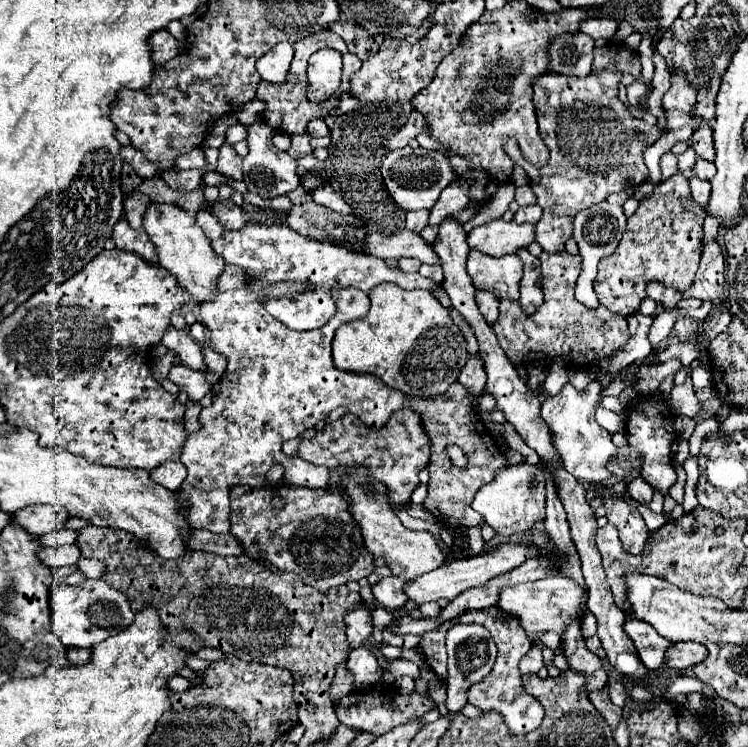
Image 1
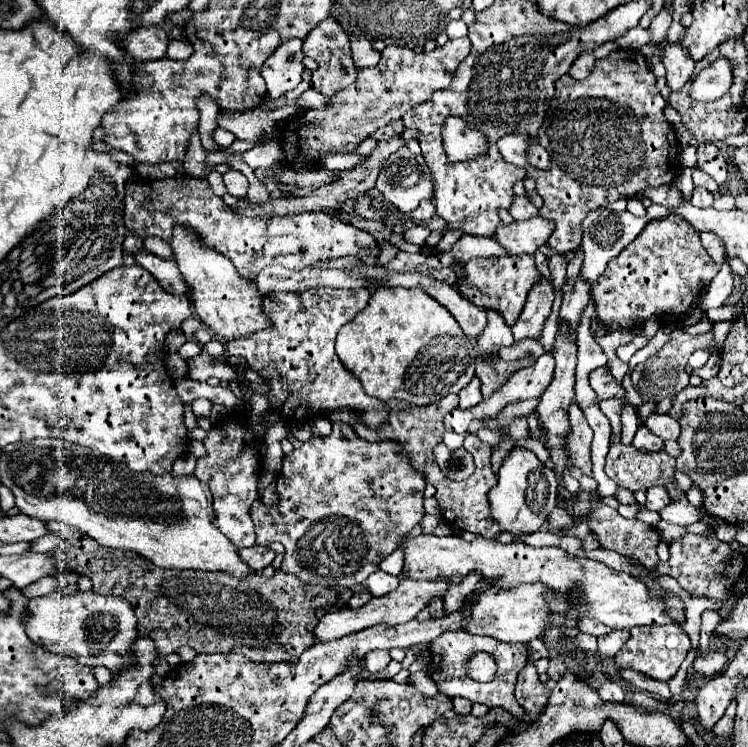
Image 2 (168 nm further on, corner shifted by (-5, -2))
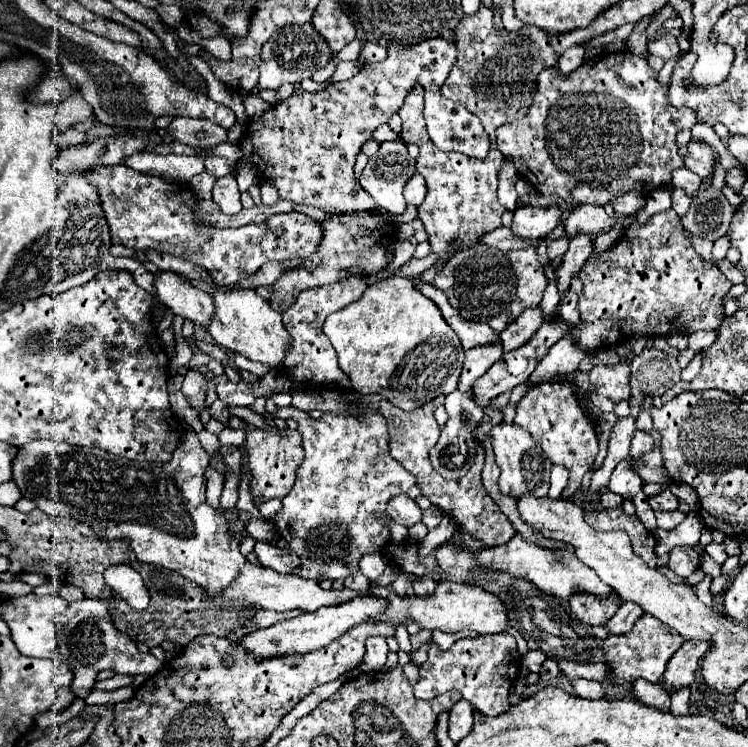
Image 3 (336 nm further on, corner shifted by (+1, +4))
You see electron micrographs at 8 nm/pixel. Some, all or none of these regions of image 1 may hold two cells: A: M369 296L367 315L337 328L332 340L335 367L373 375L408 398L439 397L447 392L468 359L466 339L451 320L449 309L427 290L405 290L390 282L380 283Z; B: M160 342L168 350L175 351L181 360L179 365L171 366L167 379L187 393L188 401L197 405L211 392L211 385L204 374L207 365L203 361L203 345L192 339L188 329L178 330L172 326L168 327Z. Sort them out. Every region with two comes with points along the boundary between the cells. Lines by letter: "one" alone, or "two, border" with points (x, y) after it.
A: one
B: two, border (179, 364), (193, 370), (198, 370), (203, 374)

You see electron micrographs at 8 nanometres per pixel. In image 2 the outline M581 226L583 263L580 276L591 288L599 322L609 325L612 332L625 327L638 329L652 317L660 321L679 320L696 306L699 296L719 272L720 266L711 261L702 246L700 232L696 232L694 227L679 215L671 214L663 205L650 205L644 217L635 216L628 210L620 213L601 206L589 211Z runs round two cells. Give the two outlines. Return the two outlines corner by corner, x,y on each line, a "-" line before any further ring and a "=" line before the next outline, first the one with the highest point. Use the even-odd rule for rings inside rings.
652,204
648,207
646,216
638,217
630,211
611,211
606,206
598,207
589,211
587,217
582,220
582,237
581,237
581,251
583,252
583,263
581,266
580,276
586,282
589,288
593,288
594,283
598,281
598,277
602,276
604,270
608,266
608,262
613,261
614,257
620,255
620,252
626,248
627,245
633,244
636,236
642,232
642,228
646,227
648,221
653,218
662,218
670,215
671,212
663,205
=
670,214
662,218
653,218
648,221
642,232
636,236
633,244
627,245
620,255
608,262
608,266
598,277
598,281
591,288
591,296
596,301
599,322
609,325
614,332
617,329
638,329
650,318
658,318
660,321
679,320
688,310
695,307
699,296
707,285
712,282
719,272
719,265
711,261
711,257
702,246
700,232
680,217

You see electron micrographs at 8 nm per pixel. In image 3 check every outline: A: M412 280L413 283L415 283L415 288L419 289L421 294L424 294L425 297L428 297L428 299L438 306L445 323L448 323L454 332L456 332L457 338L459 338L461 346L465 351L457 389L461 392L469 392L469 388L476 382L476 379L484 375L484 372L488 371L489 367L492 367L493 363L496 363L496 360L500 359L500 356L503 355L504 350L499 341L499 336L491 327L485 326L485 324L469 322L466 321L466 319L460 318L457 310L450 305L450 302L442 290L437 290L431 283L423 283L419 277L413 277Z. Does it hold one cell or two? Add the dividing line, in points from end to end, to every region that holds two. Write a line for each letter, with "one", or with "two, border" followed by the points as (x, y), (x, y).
A: two, border (498, 341), (492, 345), (474, 346), (465, 351)

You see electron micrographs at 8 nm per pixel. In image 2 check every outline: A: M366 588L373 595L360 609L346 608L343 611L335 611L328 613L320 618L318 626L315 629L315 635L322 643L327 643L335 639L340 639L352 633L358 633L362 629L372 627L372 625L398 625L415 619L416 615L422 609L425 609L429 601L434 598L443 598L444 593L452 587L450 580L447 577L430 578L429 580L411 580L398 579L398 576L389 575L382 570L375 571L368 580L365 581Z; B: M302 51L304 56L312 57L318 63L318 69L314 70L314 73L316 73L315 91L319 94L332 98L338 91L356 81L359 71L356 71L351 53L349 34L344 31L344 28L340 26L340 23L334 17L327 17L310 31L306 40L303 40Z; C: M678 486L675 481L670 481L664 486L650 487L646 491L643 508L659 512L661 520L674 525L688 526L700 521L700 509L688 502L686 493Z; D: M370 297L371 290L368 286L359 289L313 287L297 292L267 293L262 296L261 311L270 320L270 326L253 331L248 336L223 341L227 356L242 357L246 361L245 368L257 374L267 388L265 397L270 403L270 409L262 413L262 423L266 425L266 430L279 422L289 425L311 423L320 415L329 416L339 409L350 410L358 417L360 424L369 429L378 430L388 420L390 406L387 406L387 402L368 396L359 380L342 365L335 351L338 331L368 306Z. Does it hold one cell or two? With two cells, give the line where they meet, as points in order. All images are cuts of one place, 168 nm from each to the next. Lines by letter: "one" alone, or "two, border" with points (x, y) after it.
A: two, border (400, 581), (392, 590), (380, 596), (373, 596)
B: one
C: two, border (664, 486), (663, 488), (667, 492), (669, 500), (659, 512)
D: one

